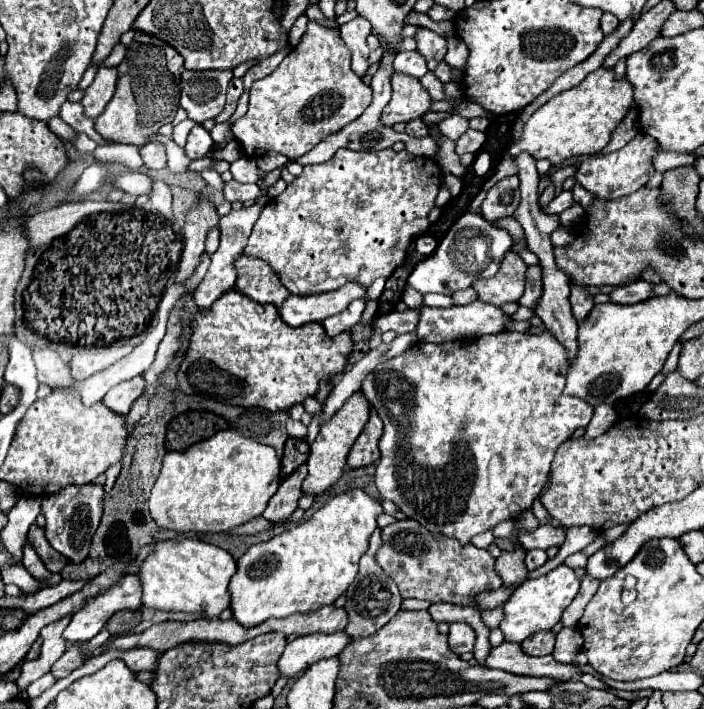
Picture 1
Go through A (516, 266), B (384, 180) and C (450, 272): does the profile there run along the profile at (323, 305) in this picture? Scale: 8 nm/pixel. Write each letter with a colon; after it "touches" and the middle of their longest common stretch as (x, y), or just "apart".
A: apart
B: touches (330, 291)
C: apart

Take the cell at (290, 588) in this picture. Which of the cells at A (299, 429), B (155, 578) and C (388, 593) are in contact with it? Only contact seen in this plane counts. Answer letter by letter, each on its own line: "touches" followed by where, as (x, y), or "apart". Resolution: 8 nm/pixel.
A: apart
B: touches (229, 582)
C: touches (359, 559)

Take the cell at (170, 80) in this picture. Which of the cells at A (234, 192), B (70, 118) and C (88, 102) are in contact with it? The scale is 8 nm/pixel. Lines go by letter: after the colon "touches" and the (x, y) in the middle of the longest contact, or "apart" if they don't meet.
A: apart
B: touches (98, 133)
C: touches (112, 95)

